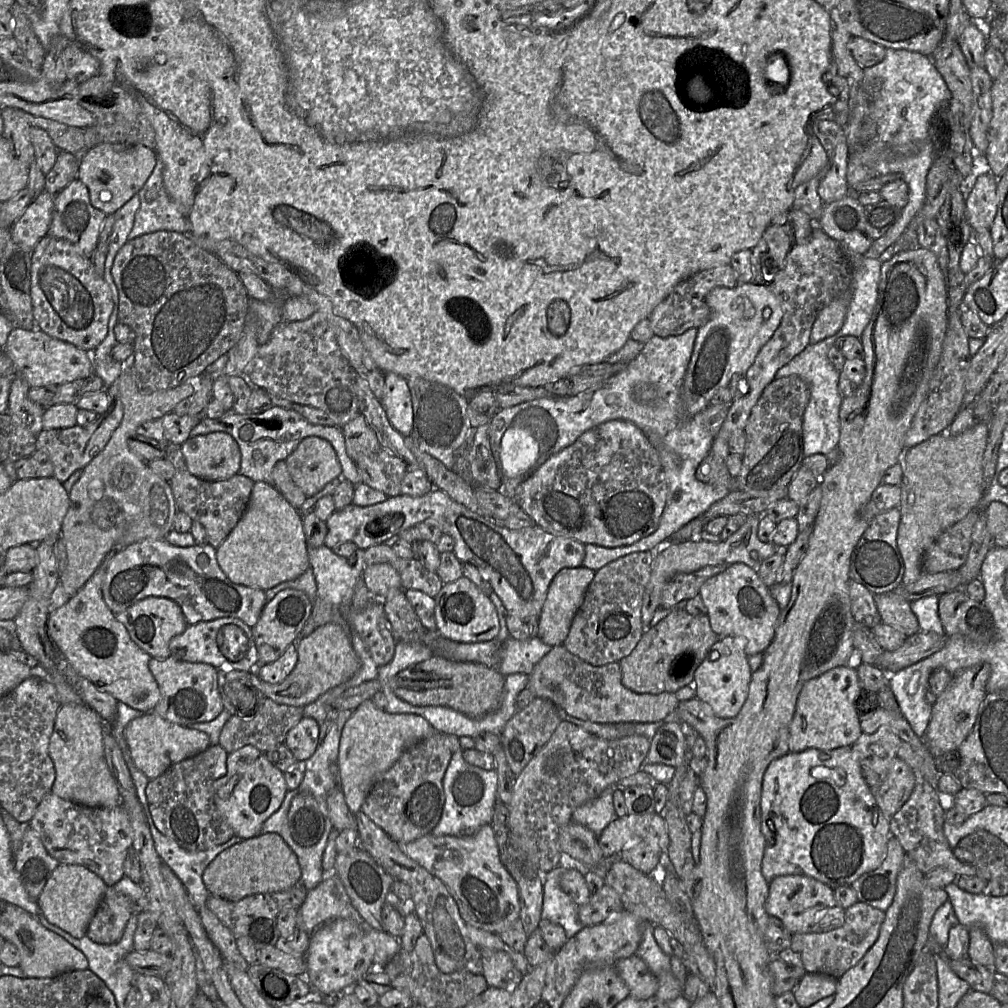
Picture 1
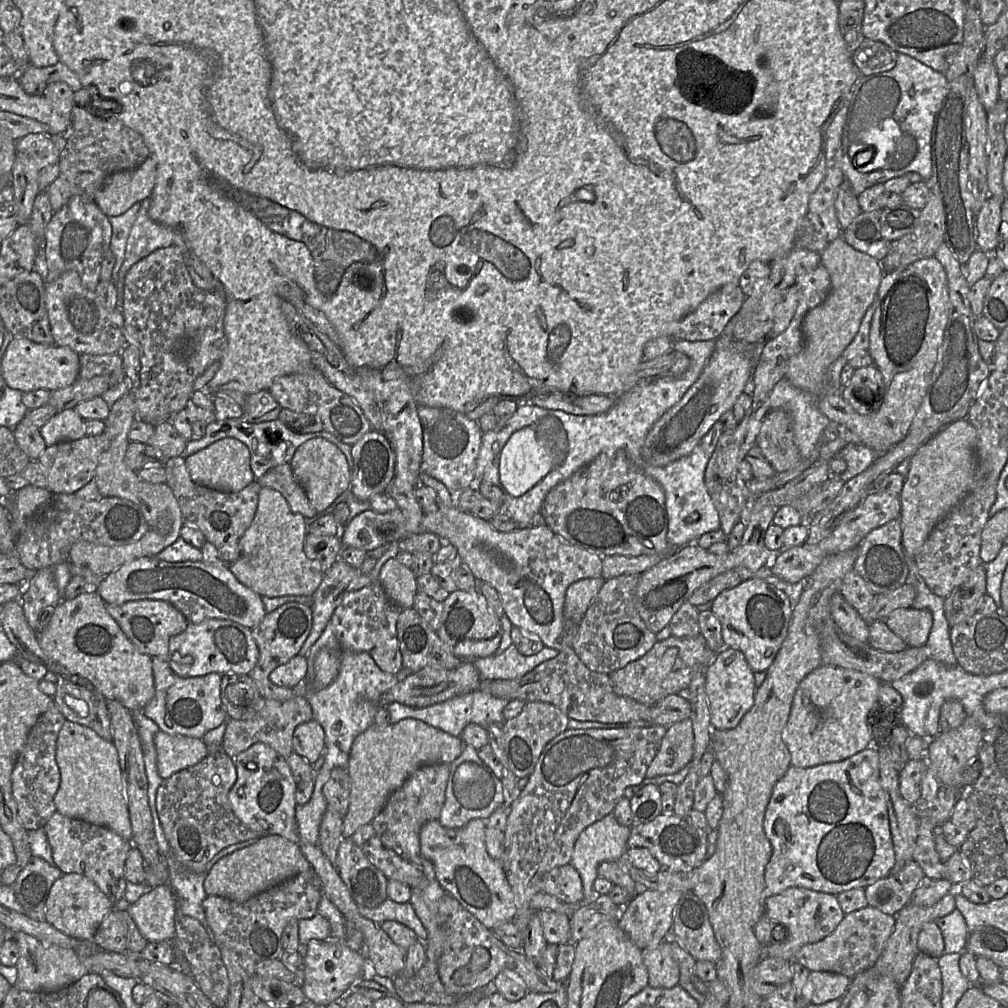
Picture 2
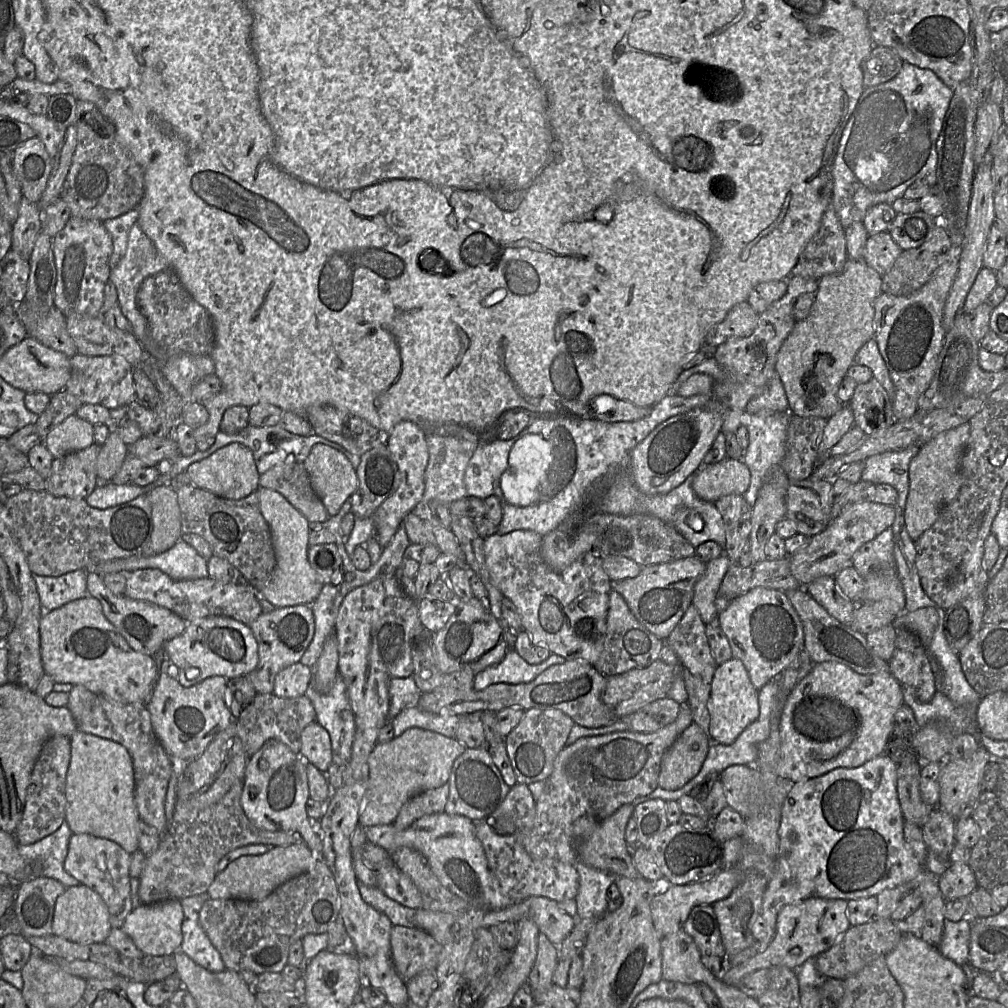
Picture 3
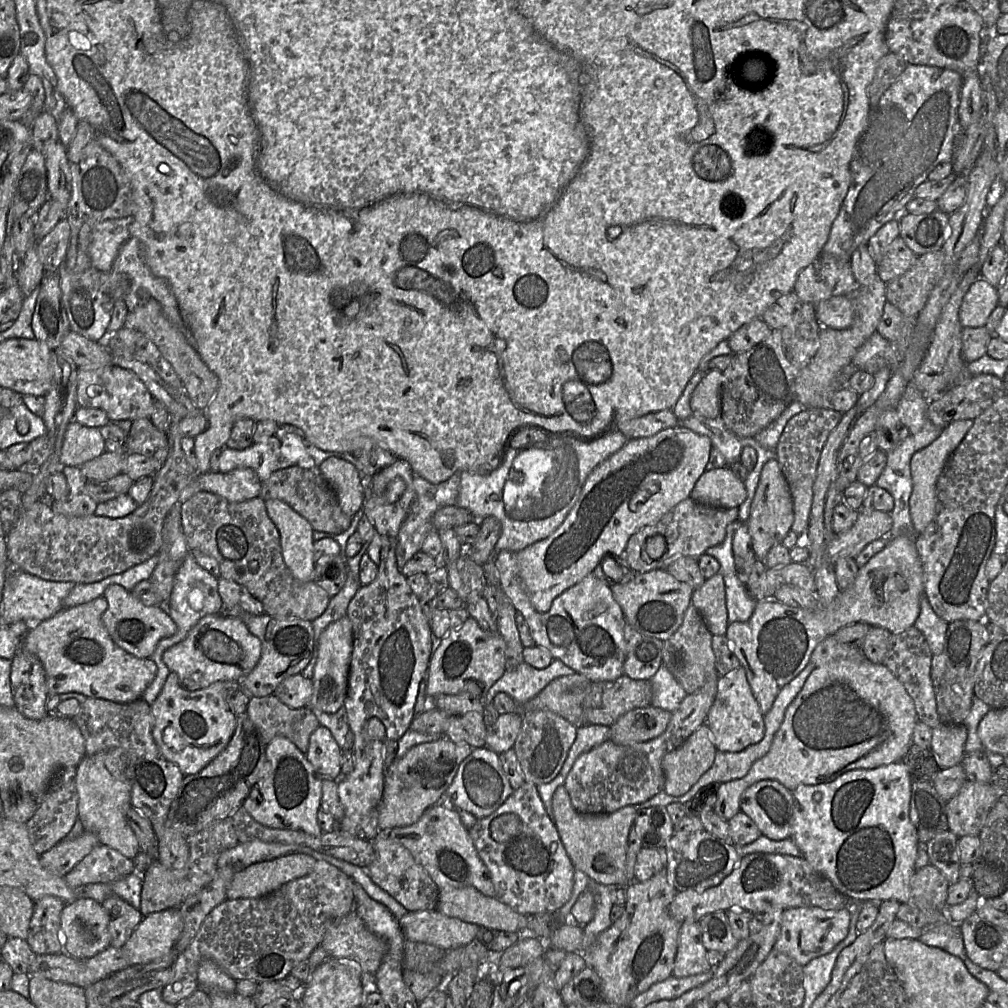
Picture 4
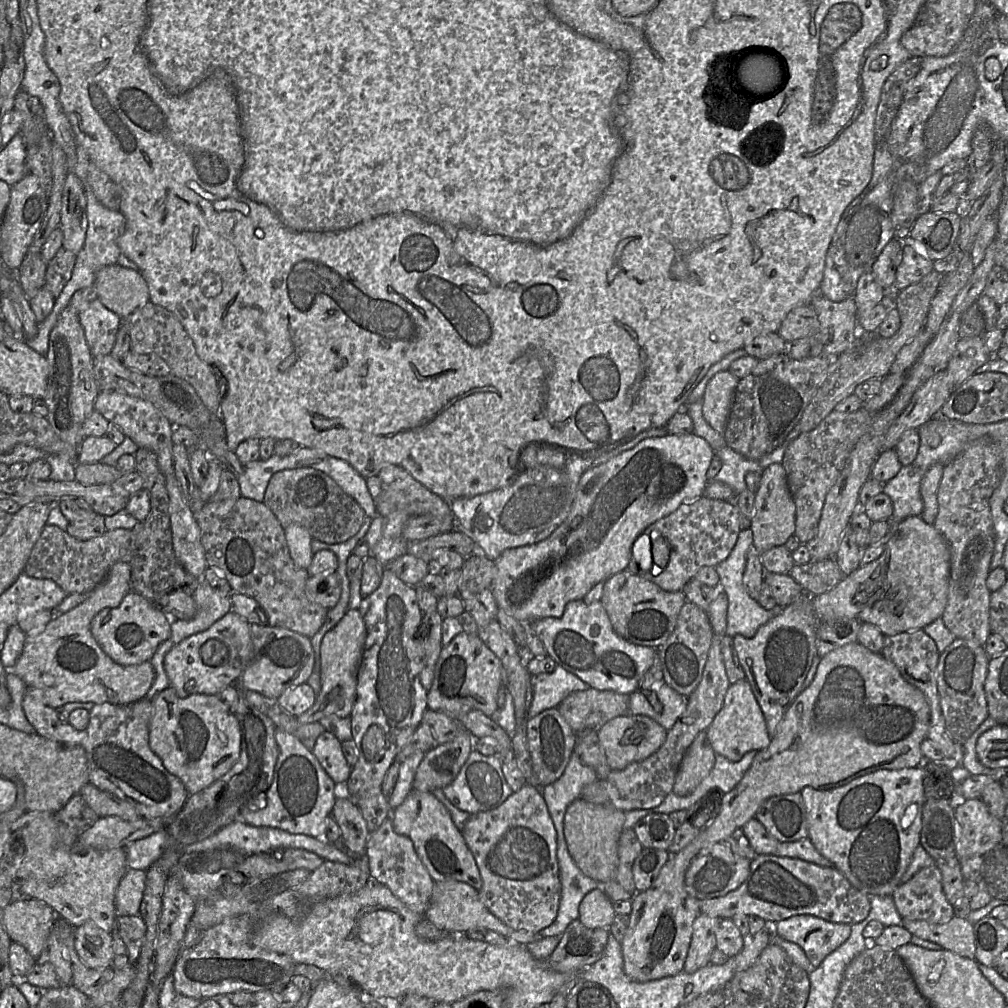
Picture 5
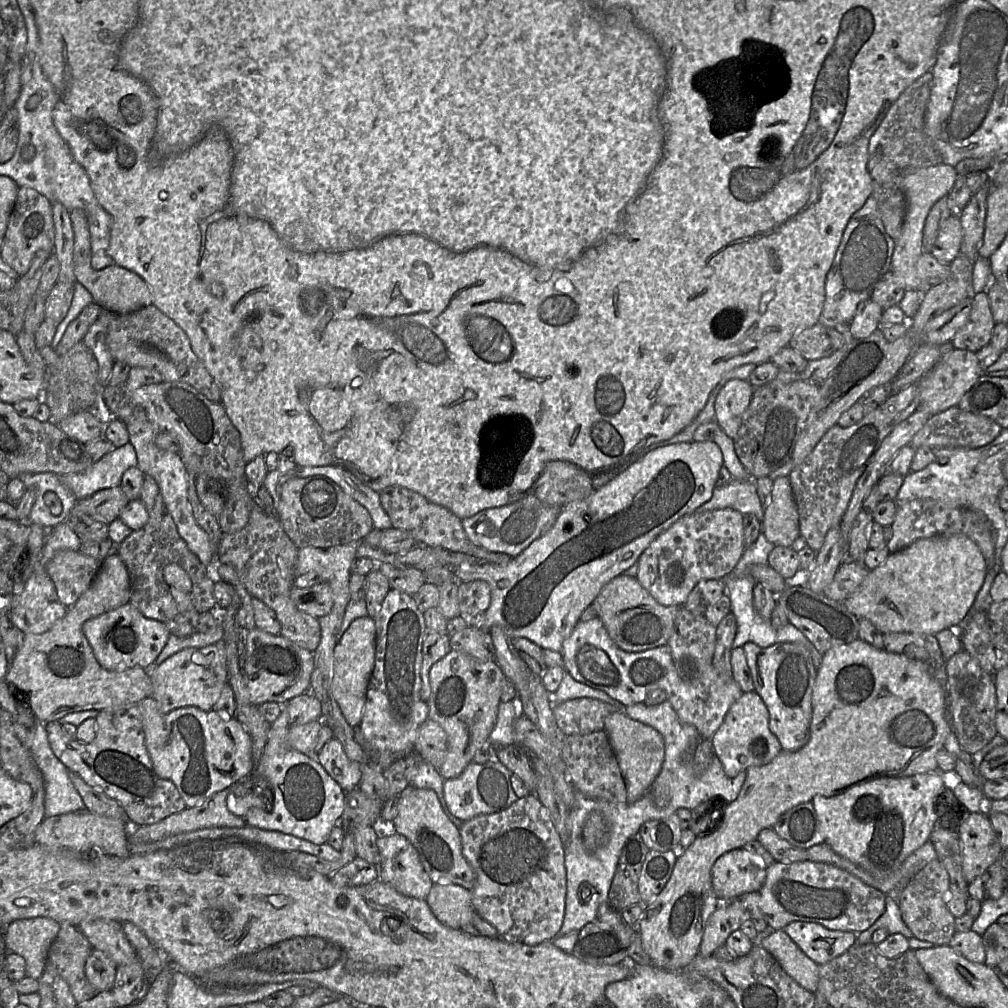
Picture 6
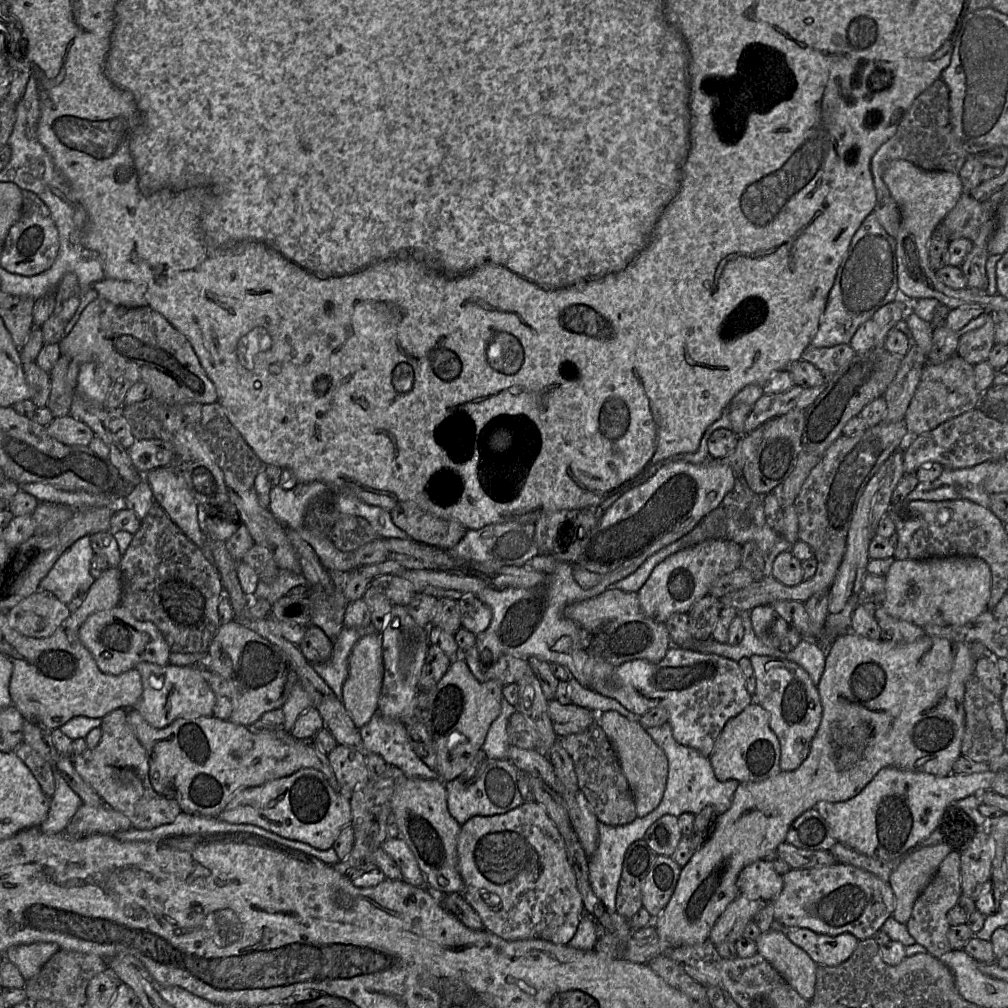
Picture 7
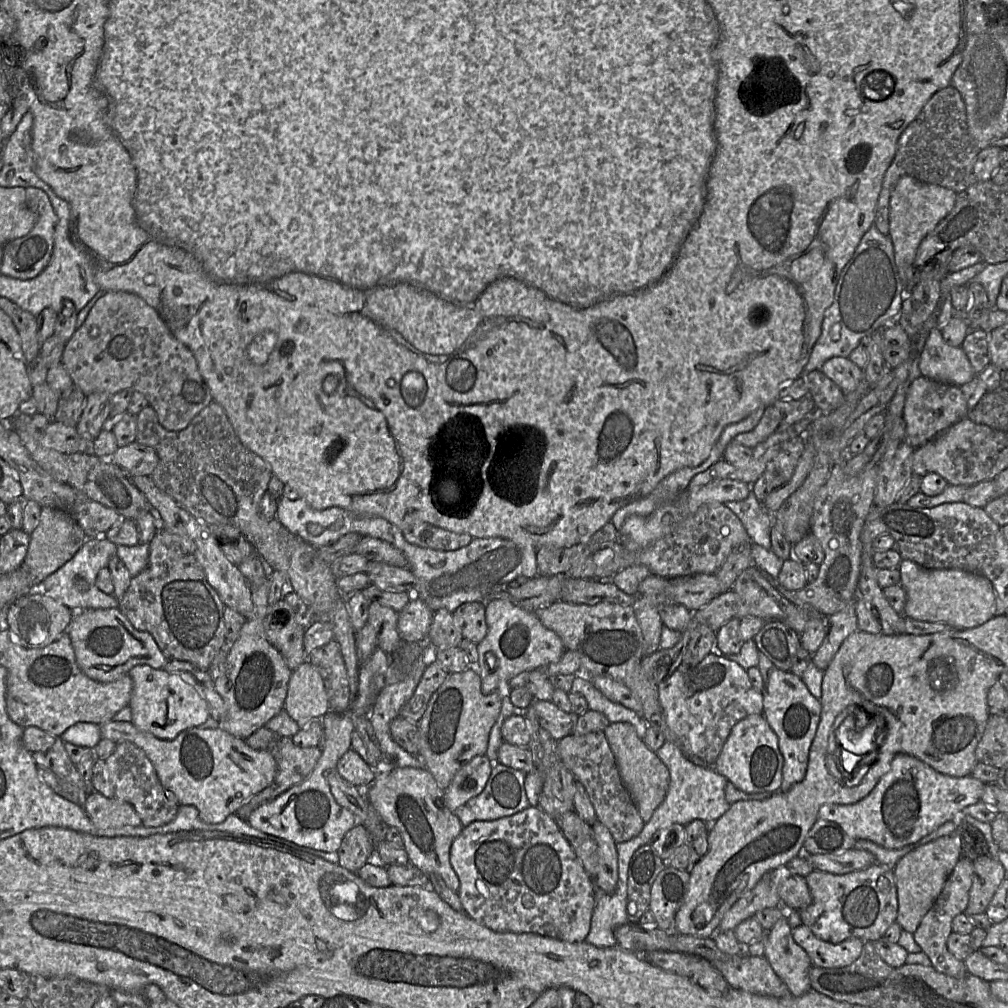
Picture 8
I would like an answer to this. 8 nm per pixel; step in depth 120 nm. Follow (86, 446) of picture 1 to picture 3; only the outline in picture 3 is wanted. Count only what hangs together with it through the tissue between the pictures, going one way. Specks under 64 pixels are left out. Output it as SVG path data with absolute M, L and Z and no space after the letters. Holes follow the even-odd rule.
M91 446L54 458L50 476L45 479L48 493L55 497L86 499L99 483L96 460L101 446Z

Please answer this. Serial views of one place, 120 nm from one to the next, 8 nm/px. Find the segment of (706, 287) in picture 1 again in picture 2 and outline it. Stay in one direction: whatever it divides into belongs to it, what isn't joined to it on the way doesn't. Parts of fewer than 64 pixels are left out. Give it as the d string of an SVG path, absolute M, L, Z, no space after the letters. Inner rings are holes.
M727 284L681 320L668 324L668 335L689 341L716 340L740 311L745 299L739 284Z

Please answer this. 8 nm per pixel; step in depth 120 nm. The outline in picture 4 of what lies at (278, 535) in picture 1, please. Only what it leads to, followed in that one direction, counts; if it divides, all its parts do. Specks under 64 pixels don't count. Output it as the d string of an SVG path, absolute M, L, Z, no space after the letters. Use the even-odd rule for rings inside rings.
M279 499L266 500L265 506L279 531L283 559L292 575L302 582L314 581L314 529L311 524Z

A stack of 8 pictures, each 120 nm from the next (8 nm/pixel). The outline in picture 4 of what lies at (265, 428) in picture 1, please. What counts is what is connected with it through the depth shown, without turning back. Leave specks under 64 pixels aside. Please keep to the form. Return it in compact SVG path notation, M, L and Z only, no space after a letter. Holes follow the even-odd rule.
M285 432L282 435L280 435L279 438L277 438L275 435L272 435L269 437L266 441L260 442L260 443L253 443L250 447L244 449L244 450L236 450L231 449L228 446L225 446L220 449L220 454L218 456L218 462L219 462L219 471L222 473L230 472L236 468L251 468L255 471L256 475L258 476L260 482L266 481L270 475L279 469L284 469L290 466L301 466L306 469L310 468L319 468L321 463L326 460L329 457L338 457L341 459L344 459L354 465L354 467L357 469L358 475L362 481L362 483L365 484L365 498L366 498L366 489L368 488L371 478L365 476L361 463L355 459L350 453L346 452L333 452L333 451L324 451L312 443L310 443L308 440L306 440L304 437L300 437L292 432Z

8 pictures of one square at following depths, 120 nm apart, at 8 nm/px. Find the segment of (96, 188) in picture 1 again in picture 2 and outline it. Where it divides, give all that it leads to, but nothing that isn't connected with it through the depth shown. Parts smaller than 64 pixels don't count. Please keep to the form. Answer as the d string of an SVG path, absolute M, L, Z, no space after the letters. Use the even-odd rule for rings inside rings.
M149 156L135 169L108 176L94 195L94 201L107 217L119 216L135 203L151 196L156 176L156 160Z

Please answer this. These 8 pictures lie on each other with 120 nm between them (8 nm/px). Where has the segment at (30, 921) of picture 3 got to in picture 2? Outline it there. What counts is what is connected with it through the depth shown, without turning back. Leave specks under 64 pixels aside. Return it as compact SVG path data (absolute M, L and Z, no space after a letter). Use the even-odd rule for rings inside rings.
M31 857L13 884L23 913L36 921L46 921L45 903L53 883L63 875L56 866L42 858Z

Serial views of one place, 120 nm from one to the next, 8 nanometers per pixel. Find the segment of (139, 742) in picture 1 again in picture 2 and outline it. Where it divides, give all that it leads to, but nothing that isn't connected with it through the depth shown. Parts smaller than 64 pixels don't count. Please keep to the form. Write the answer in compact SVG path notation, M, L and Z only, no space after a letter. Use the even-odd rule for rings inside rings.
M159 730L153 740L157 770L163 779L195 765L208 754L208 747L200 738L169 734Z

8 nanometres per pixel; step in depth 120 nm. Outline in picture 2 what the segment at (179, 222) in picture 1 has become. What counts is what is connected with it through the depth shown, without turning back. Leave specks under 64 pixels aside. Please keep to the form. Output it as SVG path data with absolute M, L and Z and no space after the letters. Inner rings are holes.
M145 198L141 202L141 208L133 224L128 241L126 244L125 250L125 258L121 265L121 268L118 273L118 279L114 281L115 287L117 289L117 310L120 309L122 313L123 310L123 301L124 301L124 280L125 276L130 270L130 268L136 264L141 259L147 257L152 252L156 251L157 249L168 247L173 244L174 233L173 231L165 226L162 226L155 221L153 221L149 216L149 208L150 208L151 198Z

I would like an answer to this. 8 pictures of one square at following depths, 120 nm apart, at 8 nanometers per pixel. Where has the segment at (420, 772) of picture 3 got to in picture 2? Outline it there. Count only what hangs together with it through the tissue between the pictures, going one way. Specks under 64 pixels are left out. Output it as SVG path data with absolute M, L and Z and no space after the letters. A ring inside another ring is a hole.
M413 718L402 719L384 728L373 724L359 734L351 746L346 767L351 785L342 836L350 837L359 827L369 824L381 812L389 795L419 767L434 763L451 764L461 754L464 745L459 736Z

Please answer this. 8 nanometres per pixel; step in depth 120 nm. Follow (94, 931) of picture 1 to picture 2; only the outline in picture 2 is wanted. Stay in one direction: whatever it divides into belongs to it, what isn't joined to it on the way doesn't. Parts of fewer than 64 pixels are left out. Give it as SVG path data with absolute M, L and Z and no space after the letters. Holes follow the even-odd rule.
M112 908L99 925L93 942L100 949L107 952L128 952L127 924L123 916L125 911L127 910Z

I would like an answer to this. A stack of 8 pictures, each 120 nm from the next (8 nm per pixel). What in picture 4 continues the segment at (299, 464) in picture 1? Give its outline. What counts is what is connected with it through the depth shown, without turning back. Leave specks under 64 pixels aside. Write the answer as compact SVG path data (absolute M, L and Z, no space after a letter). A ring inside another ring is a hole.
M329 457L319 466L319 471L334 490L341 510L352 517L362 510L365 500L365 484L357 469L348 461Z

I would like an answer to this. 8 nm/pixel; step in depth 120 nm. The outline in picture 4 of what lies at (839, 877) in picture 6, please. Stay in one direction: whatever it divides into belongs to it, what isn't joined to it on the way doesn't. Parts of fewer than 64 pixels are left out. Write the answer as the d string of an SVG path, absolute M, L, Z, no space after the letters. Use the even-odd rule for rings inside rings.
M752 853L742 856L736 868L718 886L703 891L688 890L678 892L669 905L669 913L680 922L698 922L707 914L736 909L747 910L753 914L764 914L770 910L787 910L797 907L819 907L825 910L849 908L852 900L841 894L833 884L815 870L803 857L783 854Z

